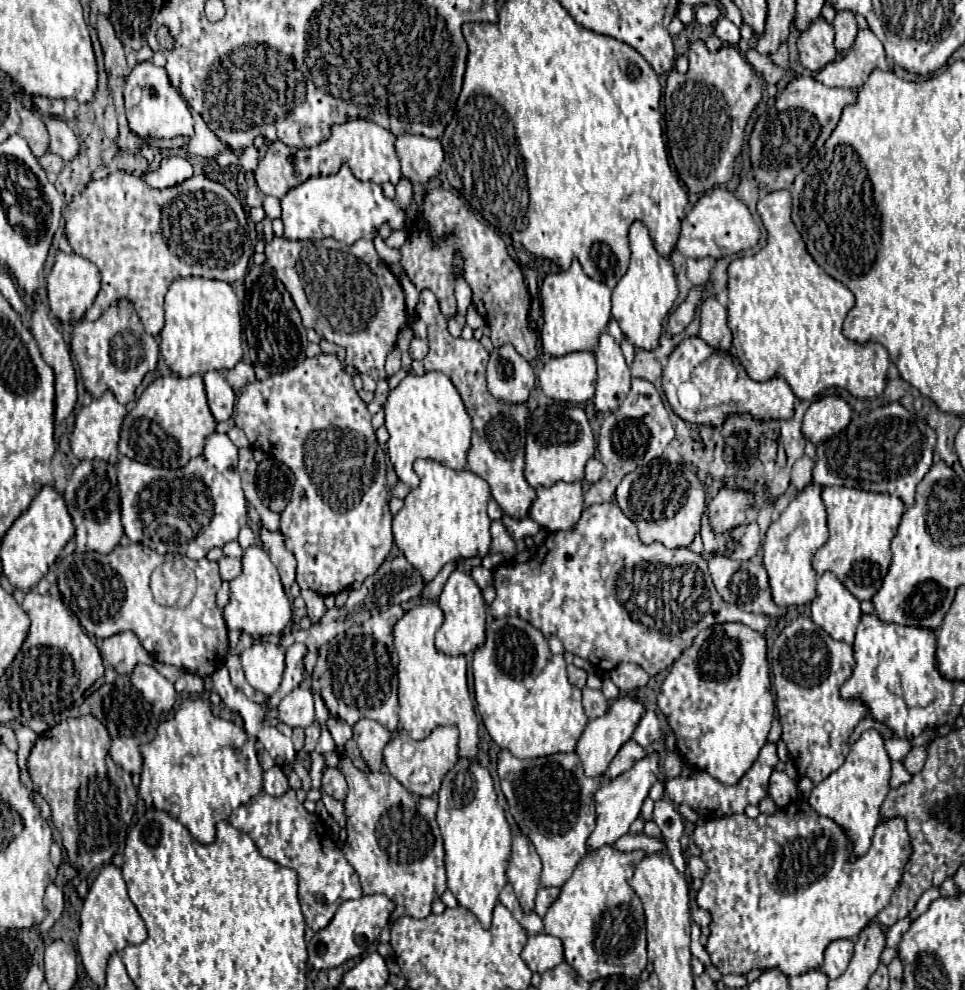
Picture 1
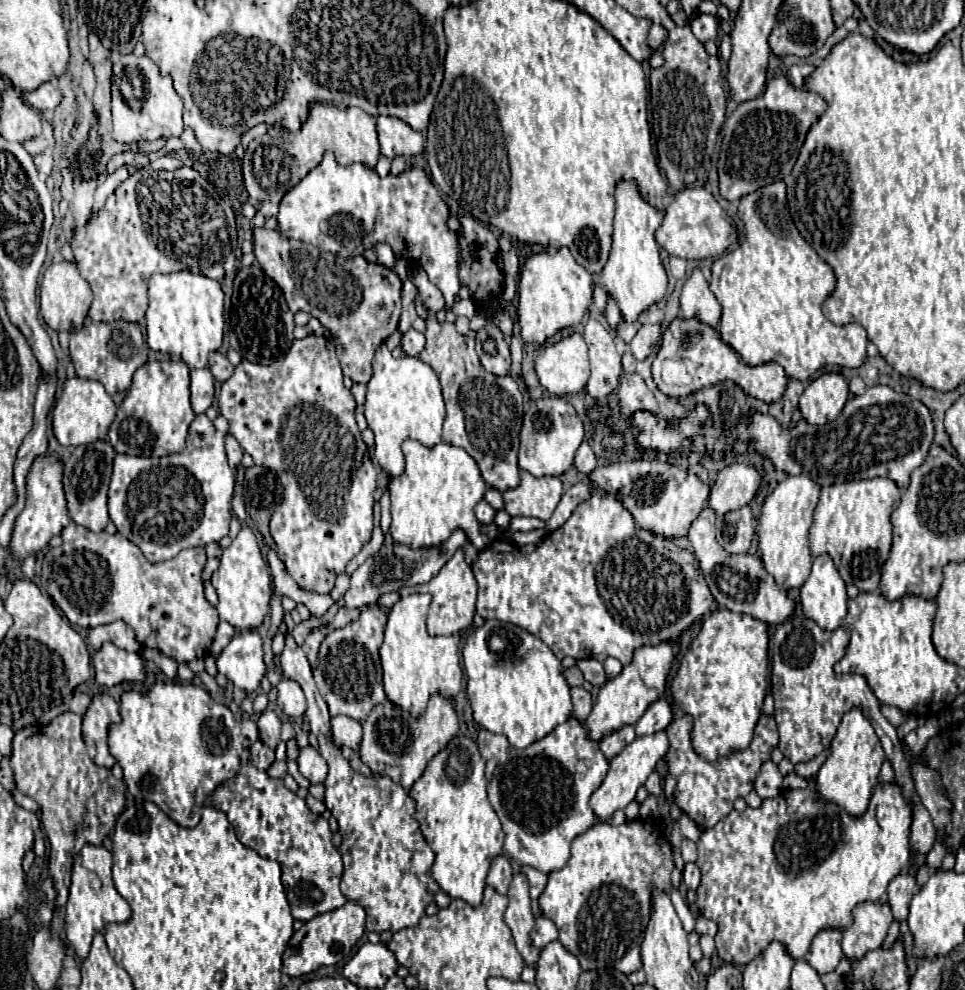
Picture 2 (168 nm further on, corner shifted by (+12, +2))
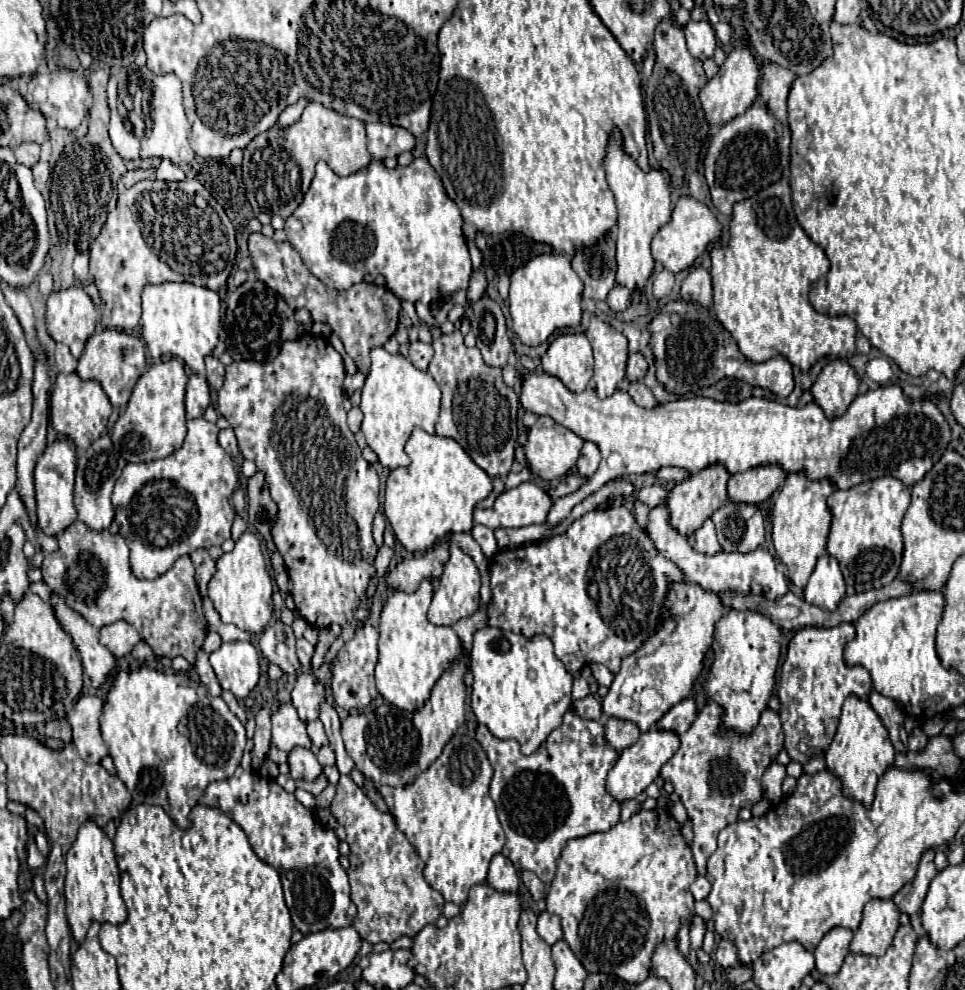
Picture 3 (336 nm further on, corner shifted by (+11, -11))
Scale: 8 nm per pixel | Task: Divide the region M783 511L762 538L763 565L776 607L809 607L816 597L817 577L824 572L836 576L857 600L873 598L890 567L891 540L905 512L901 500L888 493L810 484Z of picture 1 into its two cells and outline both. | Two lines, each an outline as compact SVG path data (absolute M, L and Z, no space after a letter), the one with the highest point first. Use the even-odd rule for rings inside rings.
M810 484L802 492L797 492L783 511L779 518L772 519L762 538L763 565L776 607L802 609L804 604L809 607L816 597L817 574L812 567L812 559L829 538L827 513L819 485Z
M845 486L821 487L829 538L813 556L817 577L830 572L859 601L871 600L886 577L892 559L891 540L905 512L904 503L888 493L872 493Z

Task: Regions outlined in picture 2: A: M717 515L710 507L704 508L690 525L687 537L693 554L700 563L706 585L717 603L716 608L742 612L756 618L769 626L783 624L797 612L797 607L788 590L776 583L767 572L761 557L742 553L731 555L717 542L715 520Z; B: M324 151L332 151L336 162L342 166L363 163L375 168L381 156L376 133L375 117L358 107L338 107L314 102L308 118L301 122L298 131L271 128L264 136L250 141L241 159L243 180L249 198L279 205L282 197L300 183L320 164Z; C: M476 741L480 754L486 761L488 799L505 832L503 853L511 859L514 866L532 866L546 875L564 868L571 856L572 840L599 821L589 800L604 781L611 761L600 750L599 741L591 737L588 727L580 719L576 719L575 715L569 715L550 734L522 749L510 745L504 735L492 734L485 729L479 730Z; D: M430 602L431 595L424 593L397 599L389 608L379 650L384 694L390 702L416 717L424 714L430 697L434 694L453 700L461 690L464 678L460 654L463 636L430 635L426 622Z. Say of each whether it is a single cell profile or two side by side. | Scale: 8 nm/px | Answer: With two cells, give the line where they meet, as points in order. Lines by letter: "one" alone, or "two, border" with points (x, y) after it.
A: one
B: one
C: one
D: one

